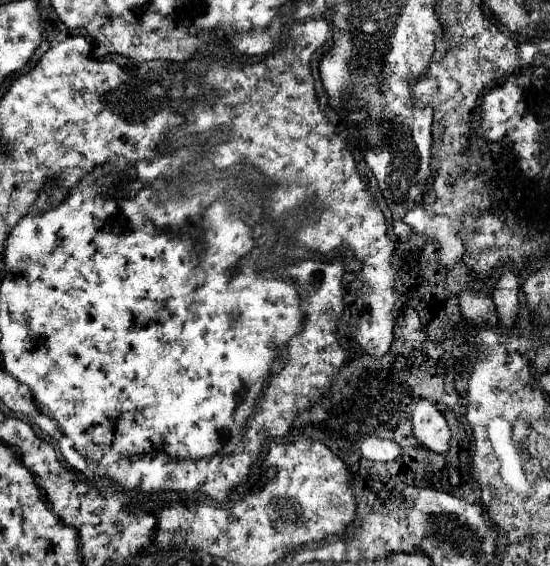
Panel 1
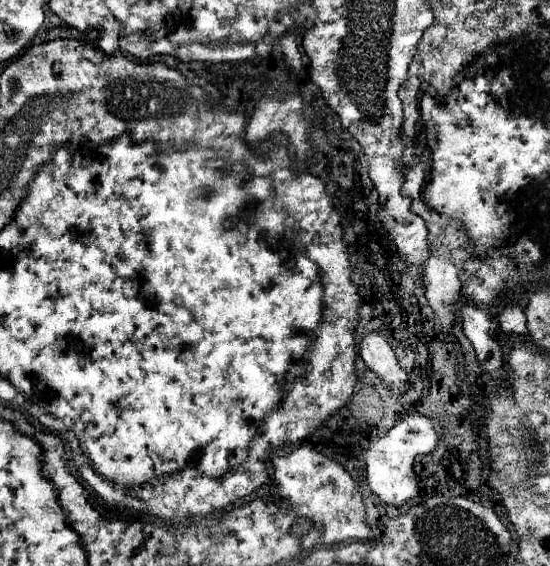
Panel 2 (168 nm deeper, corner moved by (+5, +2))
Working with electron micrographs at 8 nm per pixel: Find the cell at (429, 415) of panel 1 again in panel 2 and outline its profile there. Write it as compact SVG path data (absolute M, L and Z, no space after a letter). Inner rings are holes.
M410 415L394 425L384 437L378 437L366 449L366 481L370 489L388 505L402 505L418 495L412 461L420 453L432 453L438 445L438 435L442 435L442 425L436 419L428 419L424 415ZM434 421L434 427L432 427ZM436 429L436 431L434 431ZM438 433L438 435L436 435Z

